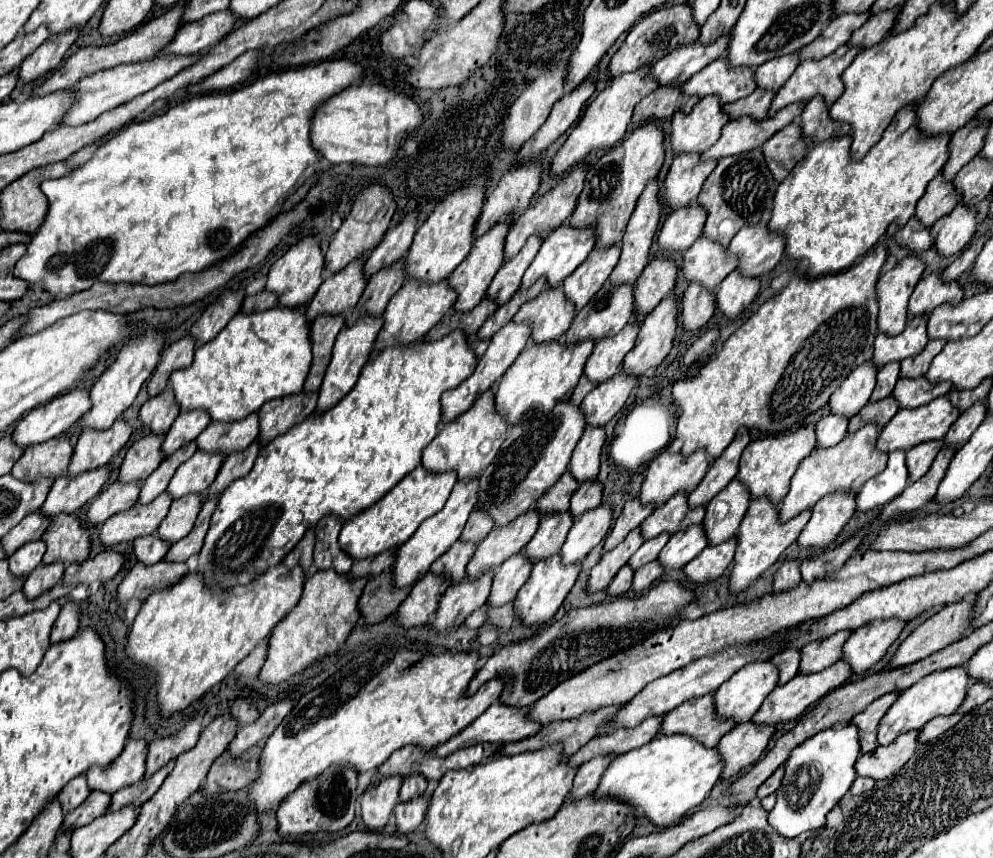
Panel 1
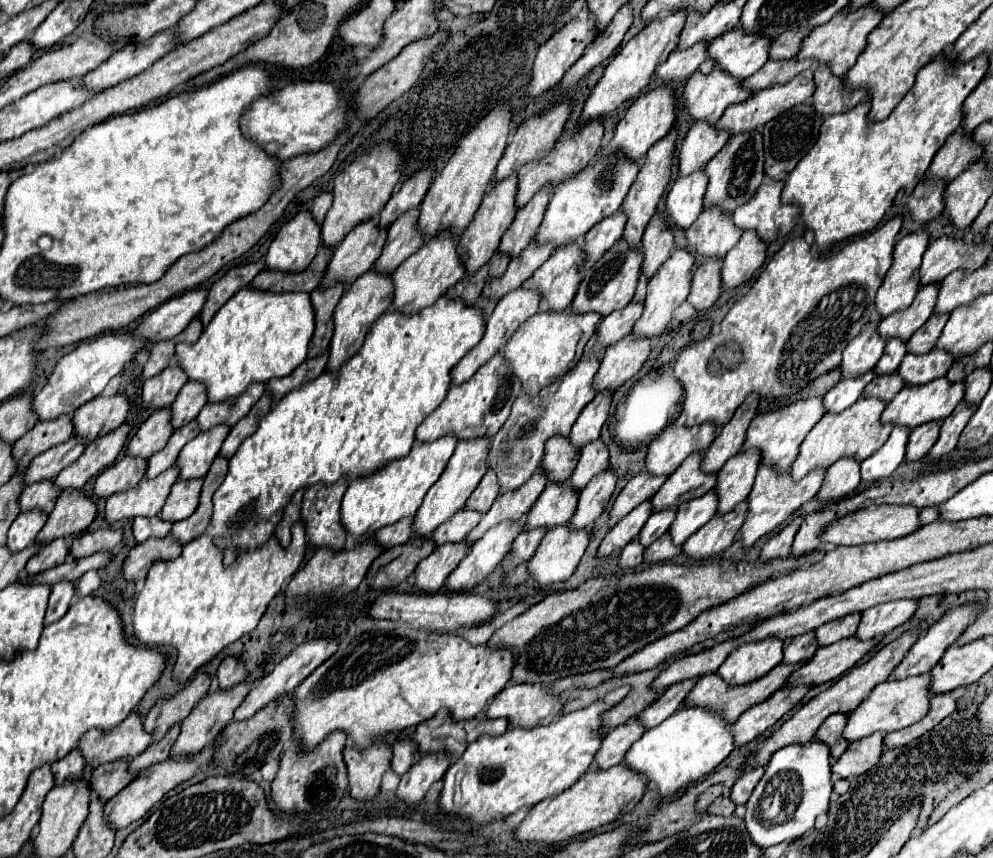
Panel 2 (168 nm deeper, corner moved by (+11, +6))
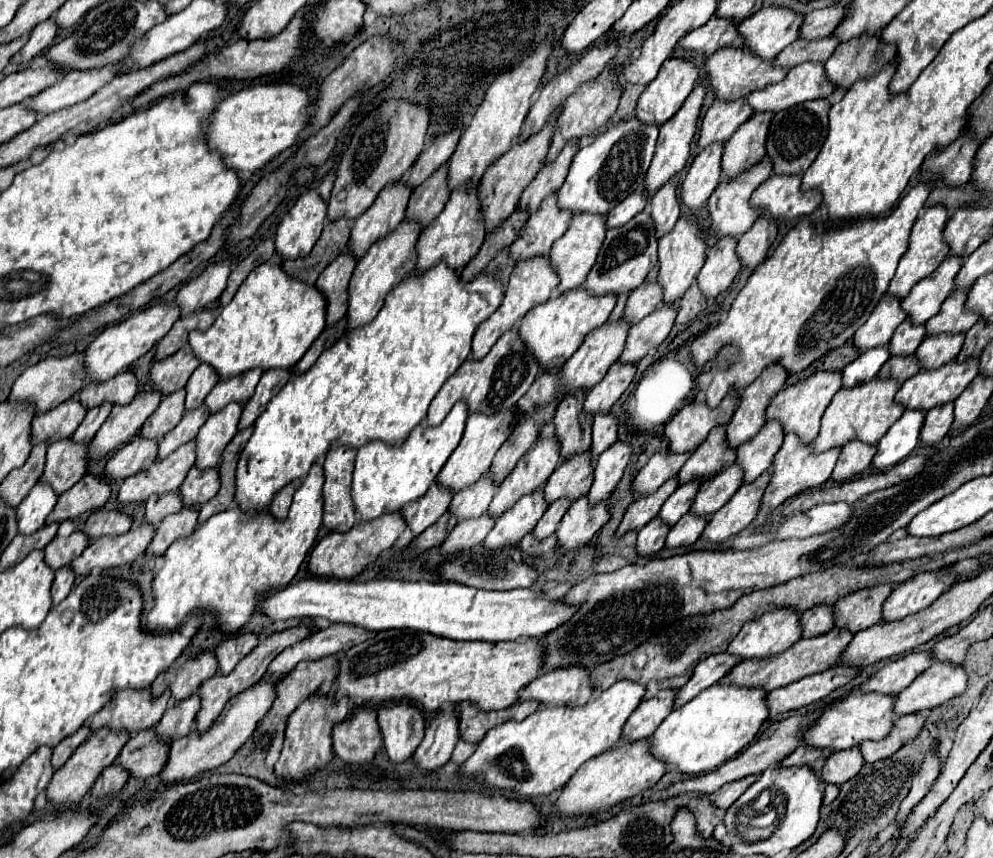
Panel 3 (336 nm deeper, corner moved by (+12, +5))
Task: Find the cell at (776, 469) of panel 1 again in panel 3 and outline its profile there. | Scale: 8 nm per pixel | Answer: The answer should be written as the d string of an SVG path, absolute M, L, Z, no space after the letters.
M833 369L833 371L815 371L809 377L783 387L771 401L771 405L767 407L767 419L777 419L783 423L785 433L795 431L801 441L811 443L817 433L819 433L819 425L821 425L821 417L825 413L825 409L829 407L833 395L841 389L841 371Z

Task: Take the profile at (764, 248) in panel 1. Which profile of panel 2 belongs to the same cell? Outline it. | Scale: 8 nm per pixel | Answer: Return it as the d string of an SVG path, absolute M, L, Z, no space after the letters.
M782 182L762 184L752 200L732 214L734 226L740 230L756 230L758 238L766 244L784 238L798 222L800 210L796 206L784 206L780 202L780 190Z

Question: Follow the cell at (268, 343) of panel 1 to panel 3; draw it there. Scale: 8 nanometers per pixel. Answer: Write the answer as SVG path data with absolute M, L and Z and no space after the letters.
M265 261L249 273L249 277L243 281L239 291L231 299L231 303L221 309L215 323L207 331L193 329L189 333L189 345L201 363L211 365L219 373L219 377L225 379L235 377L257 365L263 369L293 367L305 355L311 343L321 335L323 329L325 329L325 297L317 293L317 287L289 277L283 271L281 261L273 261L273 265L271 261Z

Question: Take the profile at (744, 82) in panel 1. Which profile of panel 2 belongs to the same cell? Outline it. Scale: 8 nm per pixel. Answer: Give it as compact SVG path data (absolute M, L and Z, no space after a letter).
M730 30L708 44L708 58L736 80L744 80L768 62L768 46L768 38Z

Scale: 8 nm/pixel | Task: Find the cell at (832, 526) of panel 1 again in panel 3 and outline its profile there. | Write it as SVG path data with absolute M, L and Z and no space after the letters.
M849 441L849 445L841 447L839 461L833 471L835 481L849 479L869 467L869 461L873 461L873 453L877 453L877 445L865 445L861 441Z

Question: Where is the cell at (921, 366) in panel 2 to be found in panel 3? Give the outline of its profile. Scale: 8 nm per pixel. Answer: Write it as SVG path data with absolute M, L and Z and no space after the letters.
M939 333L935 337L925 337L915 355L919 357L923 369L935 369L957 357L963 339L965 333Z

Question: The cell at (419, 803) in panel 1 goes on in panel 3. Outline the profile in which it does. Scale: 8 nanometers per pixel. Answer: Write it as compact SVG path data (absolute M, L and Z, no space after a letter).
M445 707L425 729L425 737L413 755L417 767L423 771L437 771L451 759L457 741L457 711L453 707Z

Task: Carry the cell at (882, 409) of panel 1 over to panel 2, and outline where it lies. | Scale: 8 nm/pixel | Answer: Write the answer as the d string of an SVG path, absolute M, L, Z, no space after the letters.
M894 374L888 376L876 376L862 392L862 398L880 398L884 402L890 402L900 390L902 390L902 380Z

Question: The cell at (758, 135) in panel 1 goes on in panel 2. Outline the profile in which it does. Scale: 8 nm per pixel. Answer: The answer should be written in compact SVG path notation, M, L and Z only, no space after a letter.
M810 70L800 72L798 76L794 76L790 82L786 82L786 84L782 84L782 86L774 86L774 88L766 88L766 90L754 92L748 100L740 102L740 104L732 104L730 108L726 108L726 112L722 114L722 118L716 122L716 128L728 132L730 136L760 130L766 122L770 122L770 120L776 118L778 114L786 112L788 108L792 108L792 106L796 106L796 104L800 104L800 102L806 102L812 94L814 94L812 72L810 72Z

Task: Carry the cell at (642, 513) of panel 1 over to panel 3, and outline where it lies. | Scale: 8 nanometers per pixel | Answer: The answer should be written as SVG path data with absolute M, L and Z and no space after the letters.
M691 449L689 453L681 453L681 455L675 455L675 453L669 453L669 451L659 451L655 453L649 463L639 471L635 483L633 483L633 489L637 495L651 495L655 493L657 487L661 487L667 479L675 477L681 467L685 465L685 461L693 455L695 449Z

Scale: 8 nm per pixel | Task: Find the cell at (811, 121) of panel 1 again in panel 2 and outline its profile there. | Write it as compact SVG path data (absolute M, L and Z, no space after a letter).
M828 68L814 70L814 86L816 90L812 94L812 106L822 118L850 112L856 104L864 100L864 94L860 90L842 90L842 78L830 76Z

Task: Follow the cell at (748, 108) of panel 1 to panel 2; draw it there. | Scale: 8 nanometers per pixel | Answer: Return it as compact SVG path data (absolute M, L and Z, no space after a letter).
M768 60L756 74L752 74L746 80L742 80L742 88L756 92L756 90L766 90L766 88L776 86L776 84L786 84L796 74L800 74L806 68L810 68L812 64L814 64L812 60L804 60L804 62L796 62L796 60L772 62L772 60Z

